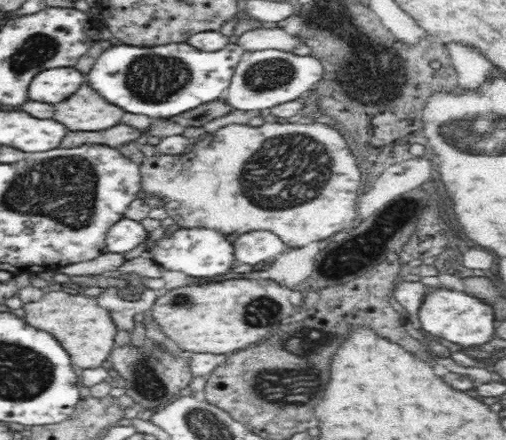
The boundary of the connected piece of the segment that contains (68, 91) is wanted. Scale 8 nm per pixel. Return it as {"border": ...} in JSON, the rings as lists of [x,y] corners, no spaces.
{"border":[[[74,67],[42,71],[30,85],[30,99],[42,103],[62,103],[74,95],[80,85],[86,83],[86,75]]]}

